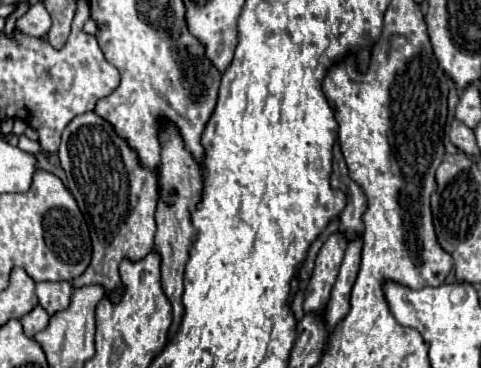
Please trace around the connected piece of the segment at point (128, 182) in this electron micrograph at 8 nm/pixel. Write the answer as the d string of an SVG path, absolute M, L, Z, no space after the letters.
M94 111L82 113L66 125L60 143L60 165L66 171L68 189L84 213L92 239L92 261L88 269L72 281L72 287L102 285L106 297L118 303L124 291L118 275L120 261L140 261L154 249L154 213L158 203L156 175L138 163L128 143Z

